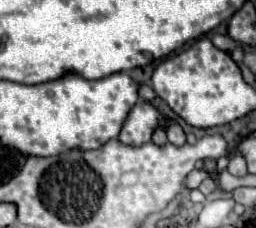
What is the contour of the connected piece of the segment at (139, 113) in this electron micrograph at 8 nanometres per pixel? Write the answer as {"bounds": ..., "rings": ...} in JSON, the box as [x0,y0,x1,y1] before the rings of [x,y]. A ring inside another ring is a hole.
{"bounds":[118,101,166,145],"rings":[[[140,101],[130,109],[118,139],[126,145],[142,145],[142,143],[150,141],[154,129],[160,125],[162,127],[166,125],[164,115],[160,111],[156,111],[152,105]]]}

